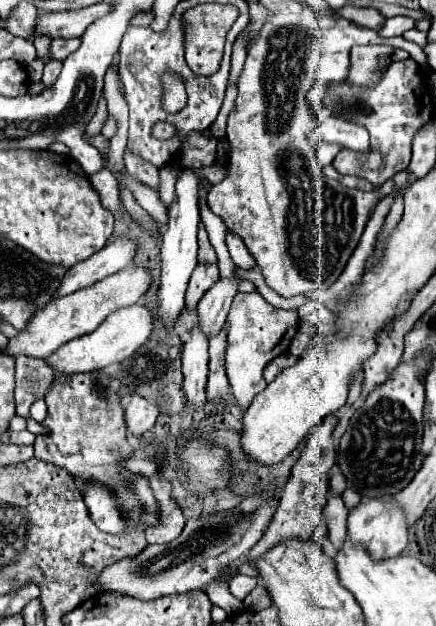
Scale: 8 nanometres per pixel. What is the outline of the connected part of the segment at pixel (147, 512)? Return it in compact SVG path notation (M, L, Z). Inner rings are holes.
M101 371L57 377L51 391L45 395L49 415L41 423L49 433L37 435L35 457L65 469L79 483L99 483L111 493L123 517L131 521L129 529L147 529L161 521L159 503L155 501L149 481L123 467L123 461L133 455L133 447L125 437L123 411L115 391L107 389L109 377Z

